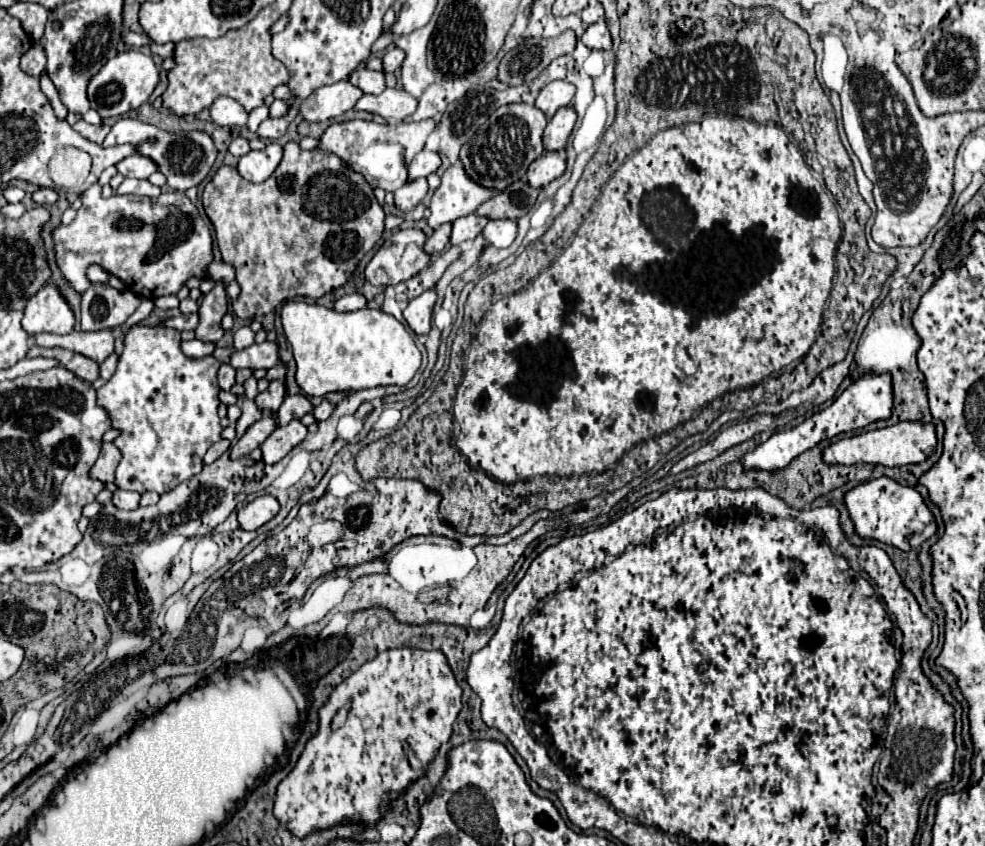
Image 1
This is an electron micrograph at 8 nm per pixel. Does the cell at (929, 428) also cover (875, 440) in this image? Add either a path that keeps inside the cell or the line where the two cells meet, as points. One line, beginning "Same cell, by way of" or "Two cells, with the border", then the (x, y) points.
Same cell, by way of (928, 429)

